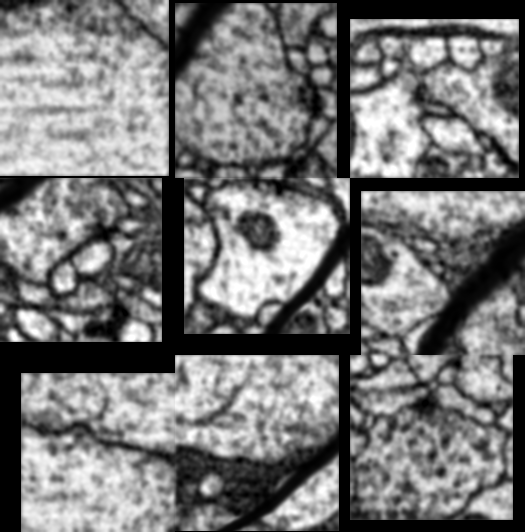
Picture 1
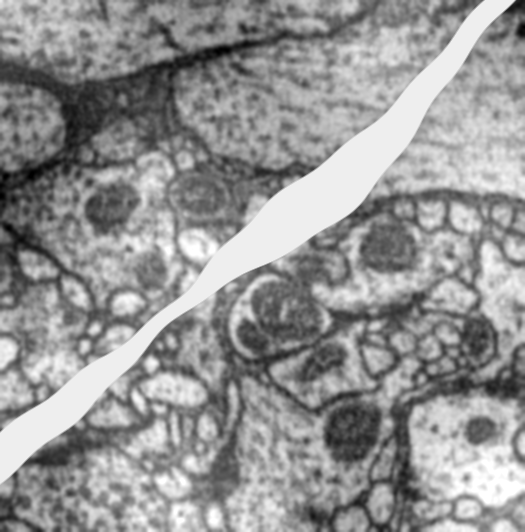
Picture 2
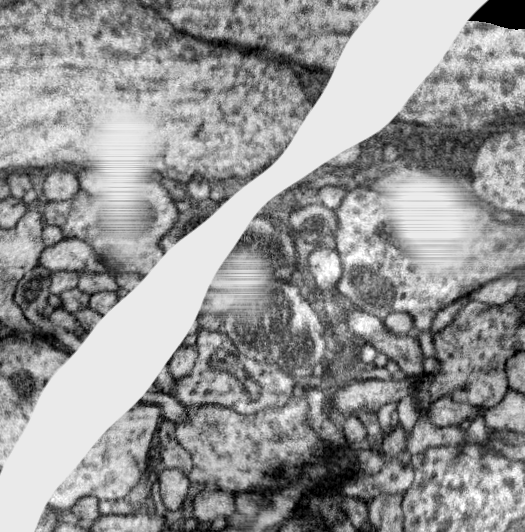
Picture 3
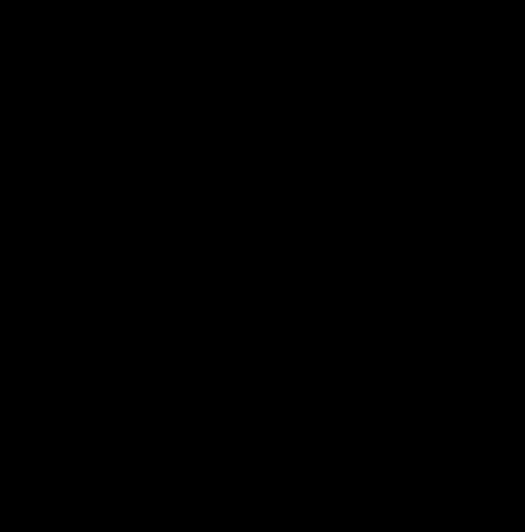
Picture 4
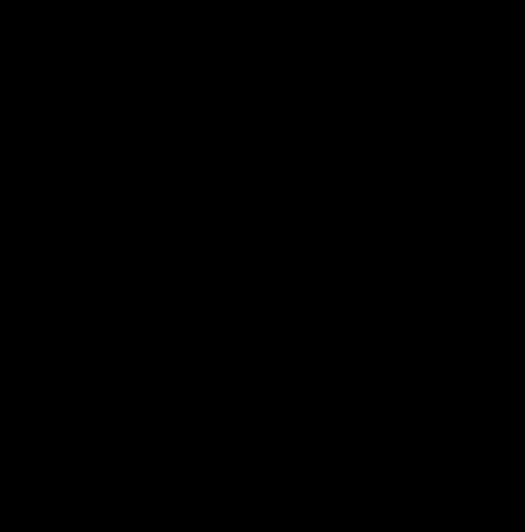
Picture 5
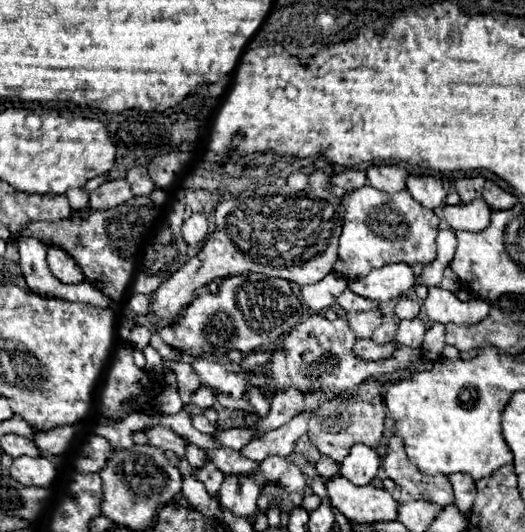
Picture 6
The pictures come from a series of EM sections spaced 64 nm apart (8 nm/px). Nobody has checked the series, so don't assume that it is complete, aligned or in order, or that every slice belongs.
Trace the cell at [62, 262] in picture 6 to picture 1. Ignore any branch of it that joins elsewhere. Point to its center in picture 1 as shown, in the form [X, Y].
[93, 259]

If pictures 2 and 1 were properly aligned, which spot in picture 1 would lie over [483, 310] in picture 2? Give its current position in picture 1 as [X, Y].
[424, 144]

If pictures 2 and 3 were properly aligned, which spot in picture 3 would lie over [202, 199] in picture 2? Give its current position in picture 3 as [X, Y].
[311, 227]

